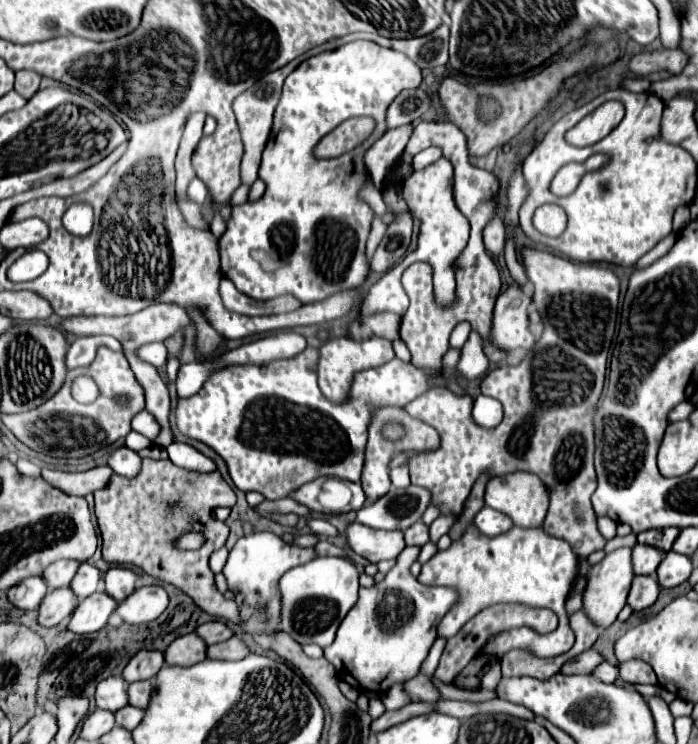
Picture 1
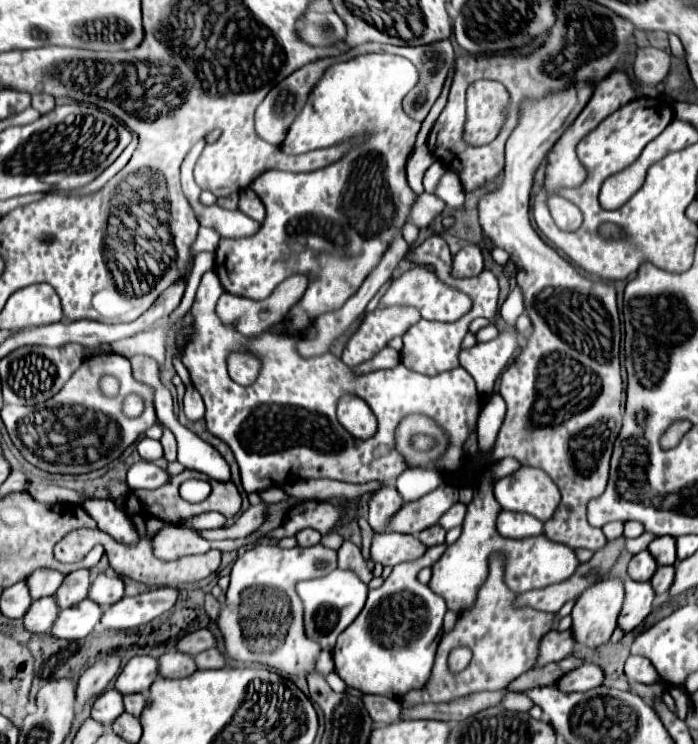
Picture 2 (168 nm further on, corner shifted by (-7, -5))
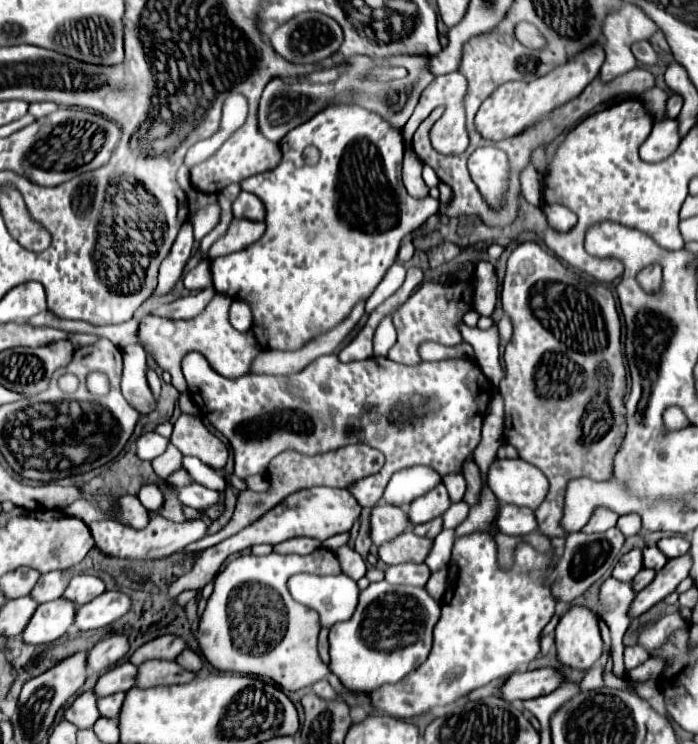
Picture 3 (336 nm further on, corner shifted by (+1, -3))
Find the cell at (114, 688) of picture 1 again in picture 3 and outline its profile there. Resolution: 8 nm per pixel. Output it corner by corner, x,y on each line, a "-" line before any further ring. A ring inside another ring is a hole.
83,692
81,696
75,698
71,708
65,712
65,718
79,728
93,728
93,724
101,716
97,702
99,698
93,692

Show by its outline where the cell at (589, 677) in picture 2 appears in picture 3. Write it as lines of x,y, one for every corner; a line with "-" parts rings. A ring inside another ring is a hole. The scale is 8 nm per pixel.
555,668
515,672
503,684
503,698
509,702
523,702
527,698
545,696
565,684
565,676

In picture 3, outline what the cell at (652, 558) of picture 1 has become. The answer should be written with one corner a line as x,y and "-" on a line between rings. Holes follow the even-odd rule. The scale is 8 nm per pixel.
635,548
635,550
627,552
627,554
617,562
617,566
613,568
613,576
615,576
617,580
631,582
641,568
643,568
643,554
641,554
641,550

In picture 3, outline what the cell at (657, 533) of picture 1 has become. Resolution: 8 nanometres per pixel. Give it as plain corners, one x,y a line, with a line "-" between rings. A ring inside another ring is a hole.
647,546
643,550
643,558
645,558
645,568
653,568
653,570
661,570
661,566
665,566
667,562
665,554
655,546

